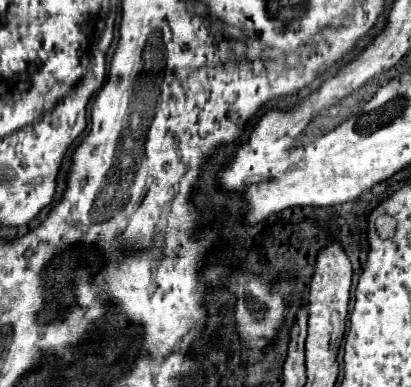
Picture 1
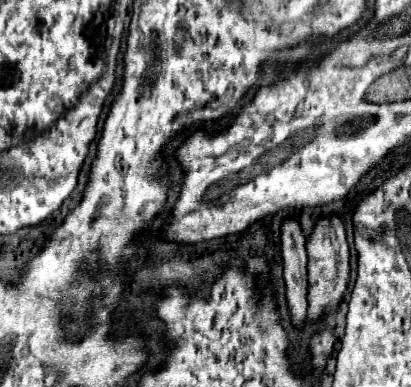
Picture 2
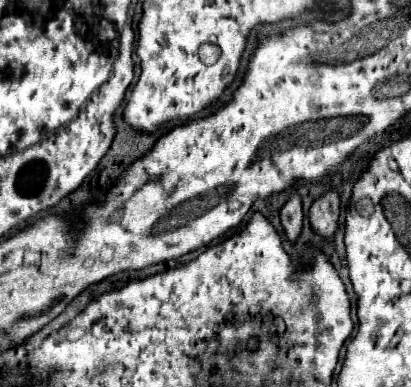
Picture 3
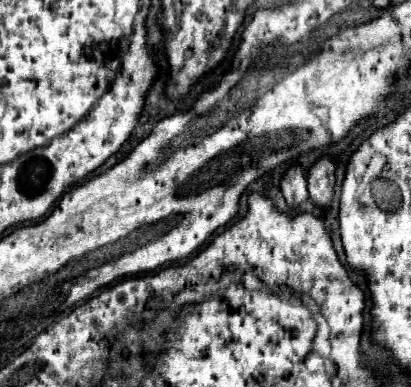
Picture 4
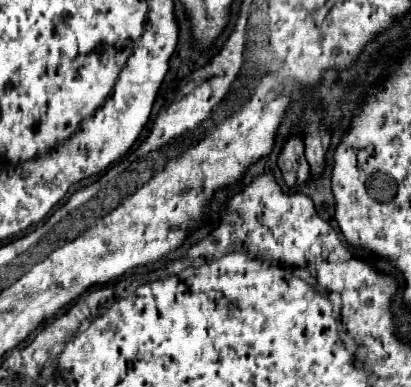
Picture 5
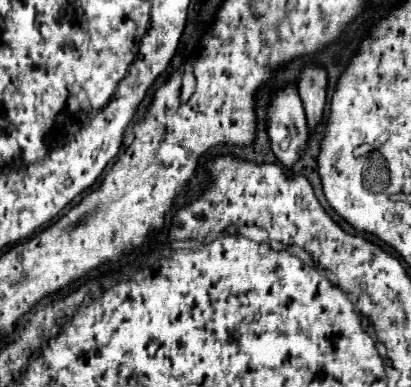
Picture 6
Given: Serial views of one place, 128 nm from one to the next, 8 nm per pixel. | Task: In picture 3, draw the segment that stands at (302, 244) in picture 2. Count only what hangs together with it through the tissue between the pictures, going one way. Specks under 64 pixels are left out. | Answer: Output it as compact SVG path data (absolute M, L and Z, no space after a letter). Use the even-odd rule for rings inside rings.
M292 194L280 210L280 220L282 220L282 226L284 226L290 242L294 242L298 238L298 234L302 230L302 218L304 218L302 198L298 194Z

